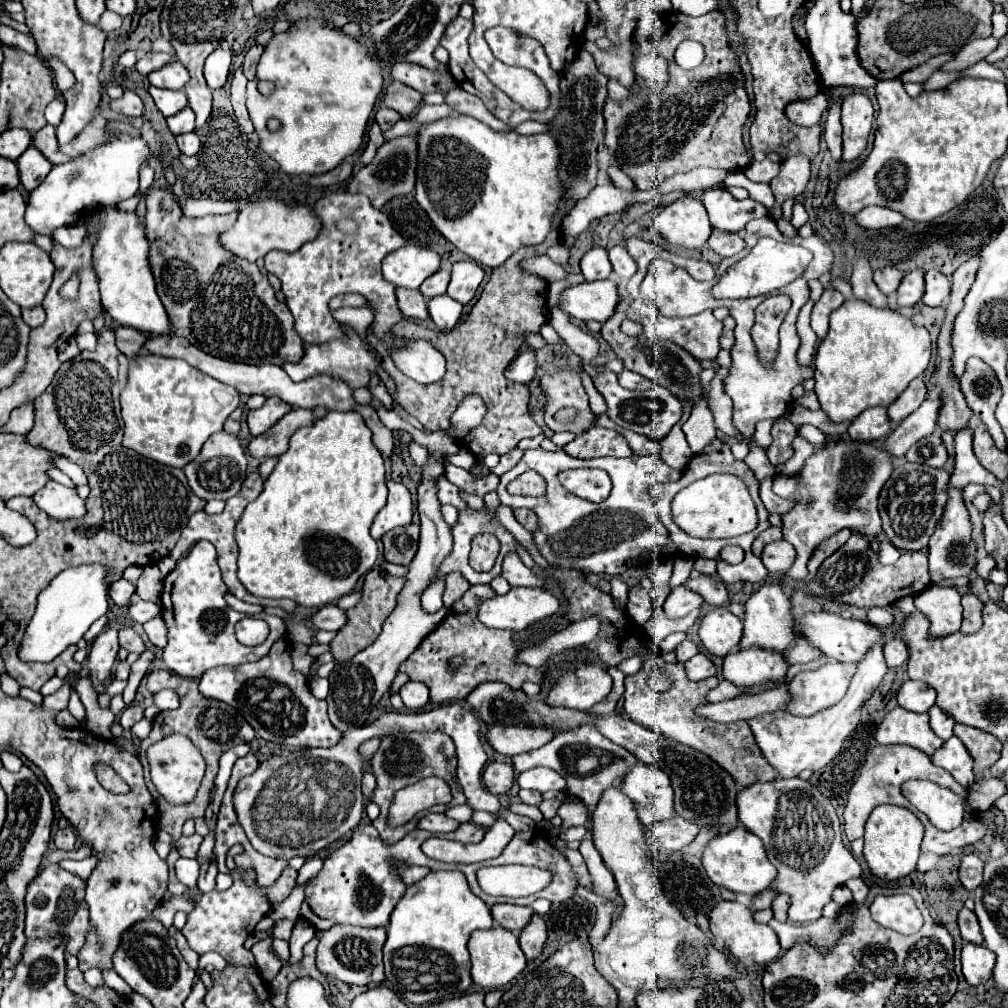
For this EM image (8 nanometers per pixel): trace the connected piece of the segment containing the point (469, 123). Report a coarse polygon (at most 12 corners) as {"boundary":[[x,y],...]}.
{"boundary":[[422,124],[416,202],[496,268],[560,202],[548,134]]}

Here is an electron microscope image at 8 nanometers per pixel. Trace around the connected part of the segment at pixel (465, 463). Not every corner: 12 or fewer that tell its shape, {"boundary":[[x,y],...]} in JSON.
{"boundary":[[462,448],[450,458],[454,466],[470,470],[474,466],[474,454]]}

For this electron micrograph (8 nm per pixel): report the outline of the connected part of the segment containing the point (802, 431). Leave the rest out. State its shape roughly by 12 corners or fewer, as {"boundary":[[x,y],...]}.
{"boundary":[[810,424],[798,426],[798,434],[814,446],[824,446],[824,434]]}

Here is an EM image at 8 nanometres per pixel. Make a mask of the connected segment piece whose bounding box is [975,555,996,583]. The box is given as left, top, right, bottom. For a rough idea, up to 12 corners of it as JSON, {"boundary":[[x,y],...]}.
{"boundary":[[990,555],[977,560],[978,575],[989,583],[989,574],[996,566]]}

